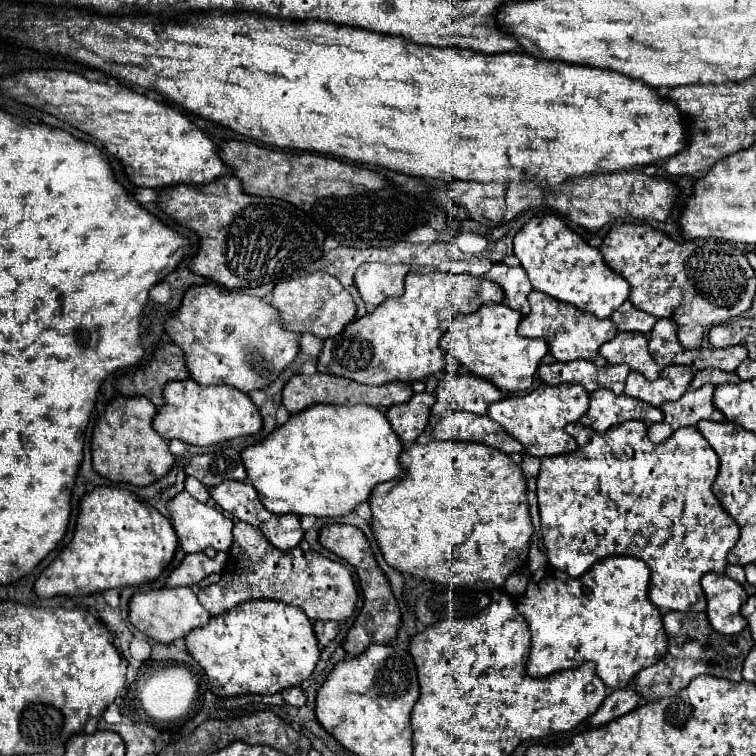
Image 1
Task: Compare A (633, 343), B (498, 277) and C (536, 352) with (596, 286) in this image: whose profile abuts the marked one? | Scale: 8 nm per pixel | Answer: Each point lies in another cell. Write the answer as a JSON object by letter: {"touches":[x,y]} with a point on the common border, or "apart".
{"A":"apart","B":{"touches":[527,276]},"C":"apart"}

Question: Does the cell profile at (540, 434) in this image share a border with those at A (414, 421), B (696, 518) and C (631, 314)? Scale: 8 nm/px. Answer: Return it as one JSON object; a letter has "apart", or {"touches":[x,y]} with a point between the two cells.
{"A":"apart","B":{"touches":[568,432]},"C":"apart"}

